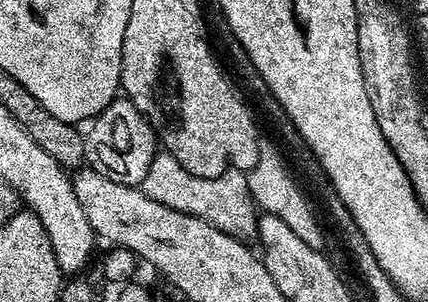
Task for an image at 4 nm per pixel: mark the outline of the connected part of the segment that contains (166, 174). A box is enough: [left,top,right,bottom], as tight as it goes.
[141,152,261,240]

